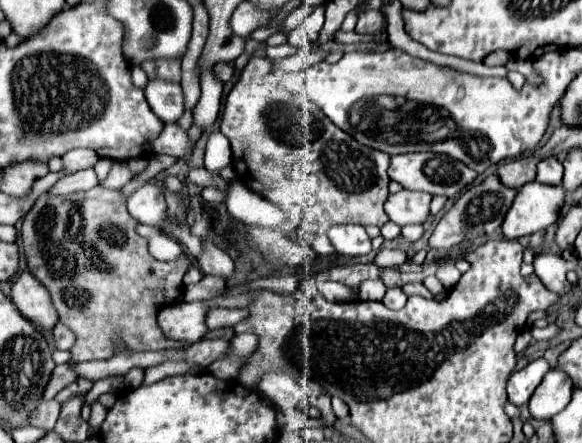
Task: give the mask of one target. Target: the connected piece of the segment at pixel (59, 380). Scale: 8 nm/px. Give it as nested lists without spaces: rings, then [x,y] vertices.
[[[68,363],[66,365],[56,365],[56,369],[52,371],[52,377],[50,377],[48,385],[46,385],[46,391],[42,393],[42,399],[54,399],[54,395],[62,387],[66,387],[68,383],[72,383],[74,379],[76,379],[76,373],[70,371],[70,365]]]

